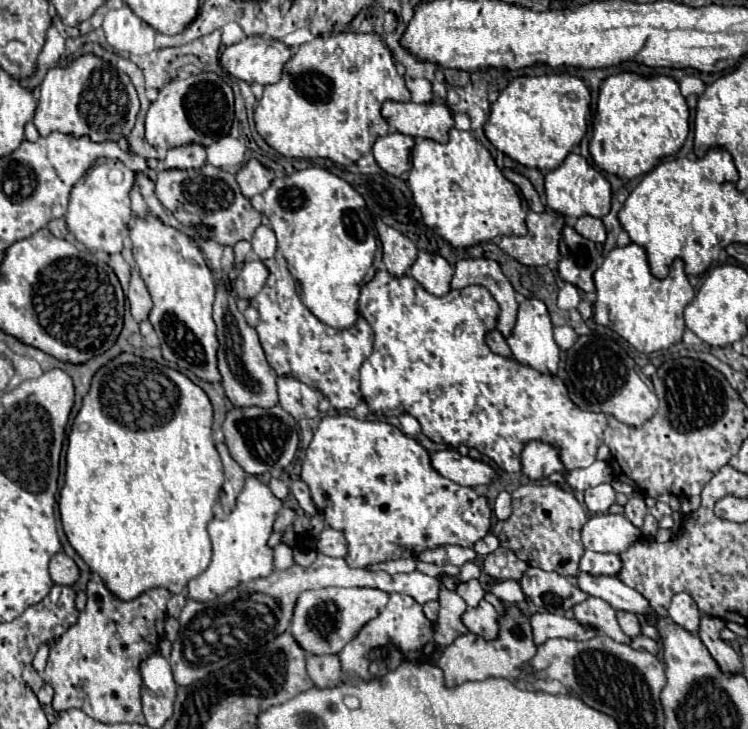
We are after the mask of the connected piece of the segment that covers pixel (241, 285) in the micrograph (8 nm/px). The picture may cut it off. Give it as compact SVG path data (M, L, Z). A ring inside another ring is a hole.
M260 260L246 262L234 280L234 290L238 292L238 298L246 298L246 300L254 298L262 290L266 276L268 270L264 268L264 264L260 264Z

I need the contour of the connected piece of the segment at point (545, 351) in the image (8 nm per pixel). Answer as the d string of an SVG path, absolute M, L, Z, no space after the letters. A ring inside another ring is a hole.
M526 298L526 300L520 302L518 320L516 320L514 332L512 332L512 336L506 342L508 342L510 350L512 350L514 360L518 360L520 364L530 366L530 368L534 368L534 370L538 370L542 374L556 374L558 362L560 362L560 348L554 342L552 322L550 322L546 304L542 304L542 300Z

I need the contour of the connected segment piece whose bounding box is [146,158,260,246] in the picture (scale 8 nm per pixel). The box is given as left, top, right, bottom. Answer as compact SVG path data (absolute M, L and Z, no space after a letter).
M148 158L146 164L156 170L156 196L164 208L172 212L182 226L196 228L204 238L234 246L238 240L250 240L260 226L260 212L256 212L250 200L242 196L234 174L212 164L190 170L166 170L156 158Z

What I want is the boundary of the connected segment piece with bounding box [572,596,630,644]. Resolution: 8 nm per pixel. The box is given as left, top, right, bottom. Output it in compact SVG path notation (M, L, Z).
M588 596L582 604L576 604L574 608L574 618L582 624L594 624L602 634L610 636L616 642L630 644L630 638L620 630L616 622L616 612L610 604L606 604L602 598Z

